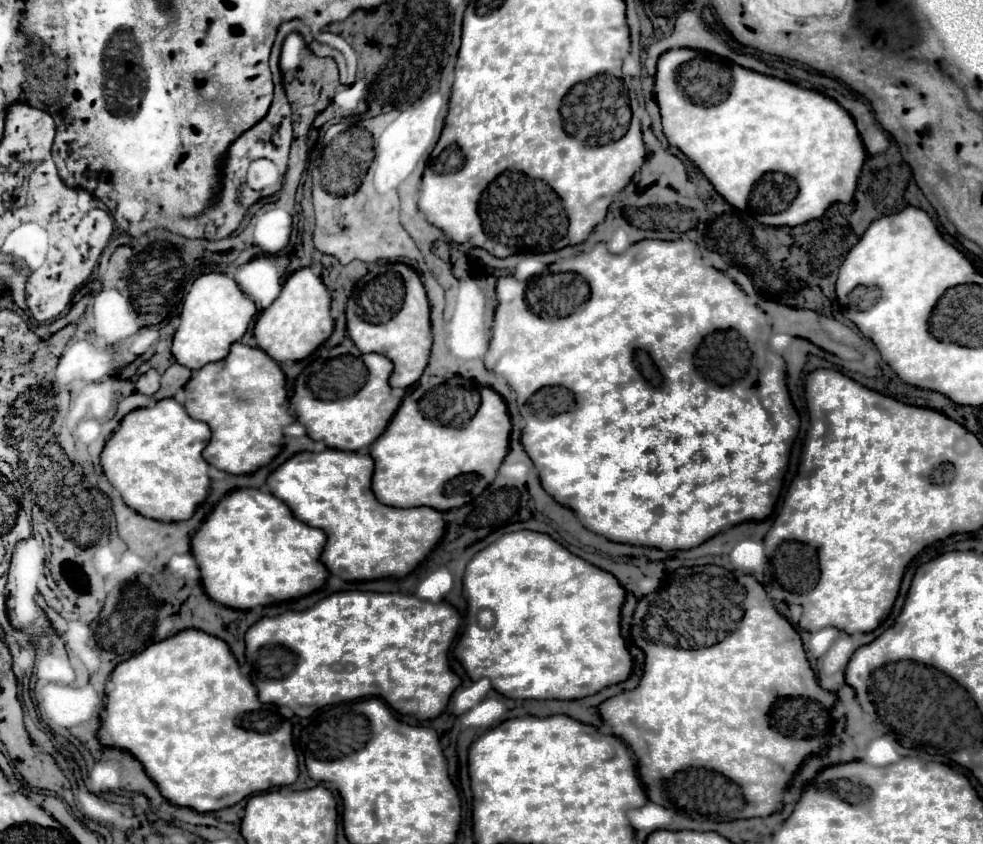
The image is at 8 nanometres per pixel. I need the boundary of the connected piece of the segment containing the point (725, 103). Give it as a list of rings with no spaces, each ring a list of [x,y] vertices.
[[[676,48],[676,50],[668,50],[660,56],[658,60],[658,72],[656,72],[656,100],[658,100],[658,106],[660,106],[660,112],[662,112],[662,126],[664,126],[664,134],[668,138],[670,144],[678,146],[700,170],[702,174],[714,184],[714,188],[730,202],[734,204],[738,210],[754,210],[756,212],[756,218],[762,222],[762,224],[768,224],[768,226],[800,226],[800,224],[806,224],[806,222],[812,222],[812,220],[818,220],[822,218],[822,214],[836,202],[842,202],[842,204],[850,204],[854,200],[854,192],[856,192],[856,186],[858,186],[858,176],[862,172],[862,166],[866,162],[866,148],[864,148],[864,142],[862,138],[858,136],[858,128],[854,124],[854,118],[832,98],[820,94],[820,92],[814,92],[814,90],[808,90],[808,88],[802,88],[802,86],[796,86],[792,82],[786,82],[786,80],[780,80],[780,78],[774,78],[774,76],[766,76],[766,74],[760,74],[760,72],[754,72],[754,70],[748,70],[748,68],[742,68],[742,66],[736,66],[736,64],[728,64],[728,66],[722,66],[718,64],[718,68],[710,68],[708,70],[708,64],[706,64],[706,70],[704,74],[696,74],[692,76],[690,80],[684,80],[684,68],[690,62],[694,62],[696,58],[696,52],[694,50],[688,50],[688,48]]]

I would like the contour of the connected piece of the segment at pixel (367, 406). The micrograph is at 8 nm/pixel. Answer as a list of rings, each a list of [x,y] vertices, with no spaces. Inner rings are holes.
[[[350,338],[332,350],[324,350],[322,356],[318,352],[312,354],[302,364],[304,370],[294,384],[290,404],[298,420],[308,428],[308,436],[338,450],[356,452],[370,448],[402,402],[392,394],[390,386],[394,364],[380,354],[362,354]]]

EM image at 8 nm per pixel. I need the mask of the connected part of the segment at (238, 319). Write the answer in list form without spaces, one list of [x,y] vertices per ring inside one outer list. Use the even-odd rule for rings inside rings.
[[[216,272],[200,276],[184,298],[180,326],[172,342],[172,354],[176,362],[190,370],[200,370],[210,362],[224,360],[230,352],[230,346],[246,334],[254,314],[256,314],[254,302],[242,294],[236,280]]]

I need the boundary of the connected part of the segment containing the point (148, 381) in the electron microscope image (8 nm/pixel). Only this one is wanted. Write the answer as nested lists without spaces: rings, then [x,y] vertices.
[[[148,370],[138,378],[136,390],[144,396],[154,396],[160,390],[160,374],[156,370]]]

